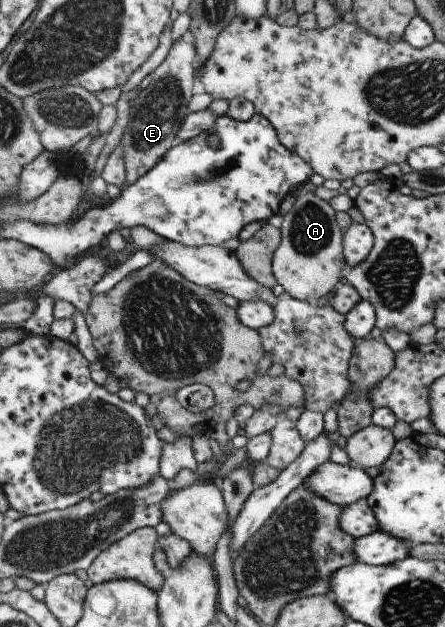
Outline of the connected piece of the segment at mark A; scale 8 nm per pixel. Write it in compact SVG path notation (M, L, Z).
M314 192L301 193L293 208L283 217L280 227L282 242L274 255L272 264L278 283L284 288L285 294L289 294L295 299L316 302L321 297L329 295L343 279L343 270L349 265L344 254L344 232L337 223L335 212L335 208L330 202L320 199Z

